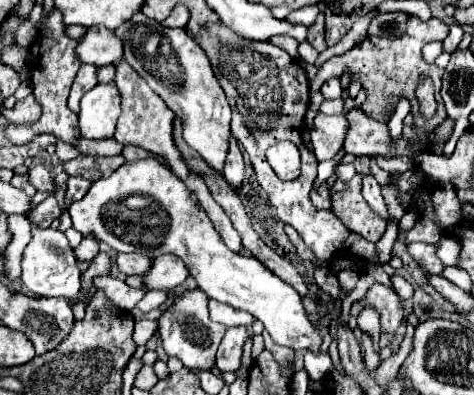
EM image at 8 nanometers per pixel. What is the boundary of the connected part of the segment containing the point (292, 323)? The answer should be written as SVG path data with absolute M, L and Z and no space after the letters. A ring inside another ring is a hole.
M157 158L125 162L111 176L95 180L89 192L69 206L69 214L75 230L117 252L139 252L149 258L161 254L179 256L197 286L209 298L227 302L233 308L259 318L277 344L293 350L319 350L321 334L309 322L297 290L277 278L271 270L265 270L257 258L245 258L231 252L189 188ZM129 196L139 196L145 204L127 208L125 200Z

